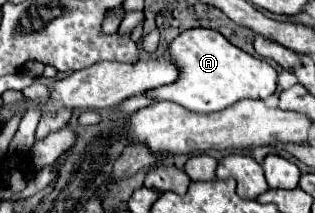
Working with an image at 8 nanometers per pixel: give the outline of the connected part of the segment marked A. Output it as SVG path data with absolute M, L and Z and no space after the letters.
M213 29L183 31L171 43L169 57L181 69L179 79L173 85L147 91L145 95L155 97L155 99L175 101L197 113L221 111L241 99L267 99L277 89L277 71L269 61L247 55L245 51L231 45L221 33Z

